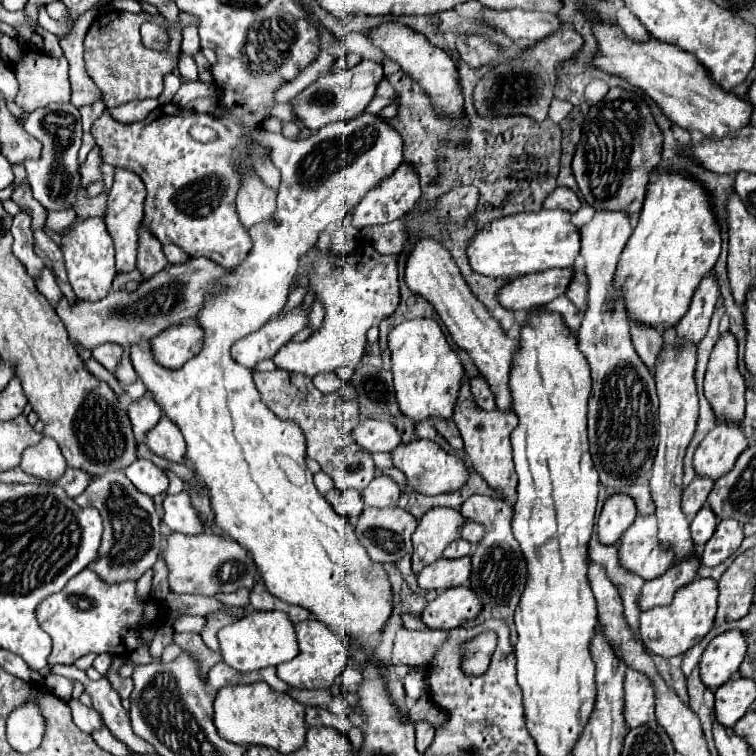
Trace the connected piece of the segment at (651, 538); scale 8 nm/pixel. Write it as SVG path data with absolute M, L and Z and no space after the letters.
M638 514L634 524L622 534L620 564L644 580L662 576L672 564L670 552L658 548L658 522L654 514Z

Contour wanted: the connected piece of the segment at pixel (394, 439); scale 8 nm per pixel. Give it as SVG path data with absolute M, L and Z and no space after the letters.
M364 420L352 432L352 438L368 452L392 452L402 444L396 426L380 420Z

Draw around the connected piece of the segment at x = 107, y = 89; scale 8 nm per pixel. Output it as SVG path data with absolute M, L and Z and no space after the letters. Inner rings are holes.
M108 12L104 14L100 20L94 20L94 26L88 30L86 40L84 40L84 60L86 60L86 70L92 76L92 80L96 82L96 86L104 92L104 104L106 106L122 106L126 102L132 100L146 100L146 98L158 98L158 94L162 92L162 78L170 72L174 72L174 68L178 66L178 54L180 54L180 44L182 44L182 30L184 26L198 26L198 18L194 18L188 12L180 12L180 18L176 24L170 24L168 20L164 20L162 16L152 16L148 12L140 12L140 14L132 14L132 12ZM142 22L154 22L166 28L168 32L168 48L158 52L158 50L148 50L142 44L140 38L140 26Z

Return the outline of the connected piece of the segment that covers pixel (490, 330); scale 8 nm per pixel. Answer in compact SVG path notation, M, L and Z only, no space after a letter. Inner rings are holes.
M420 240L416 248L412 250L408 262L406 262L406 272L404 280L412 292L422 294L440 314L444 320L448 332L452 334L454 342L470 352L474 364L478 366L480 374L488 380L492 386L492 392L498 398L498 408L508 410L510 408L510 390L508 390L508 374L510 374L510 362L512 362L512 352L518 346L516 338L510 338L502 332L498 320L494 320L486 308L472 296L470 288L460 276L458 266L454 264L450 252L440 246L434 240Z

